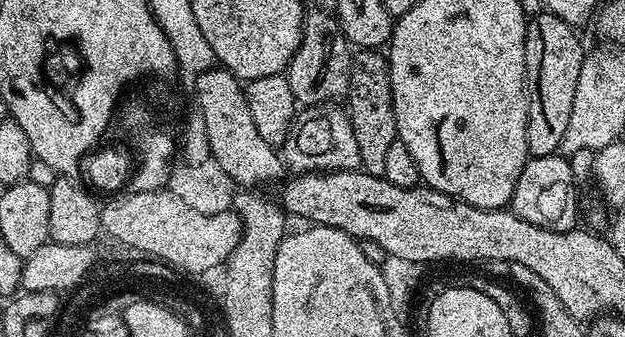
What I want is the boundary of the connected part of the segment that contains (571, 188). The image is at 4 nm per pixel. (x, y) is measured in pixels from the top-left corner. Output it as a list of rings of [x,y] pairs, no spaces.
[[[560,153],[530,157],[515,184],[511,209],[520,218],[527,220],[527,224],[535,224],[551,232],[567,232],[574,229],[579,222],[577,189],[579,183],[573,177],[573,164],[568,157]]]

